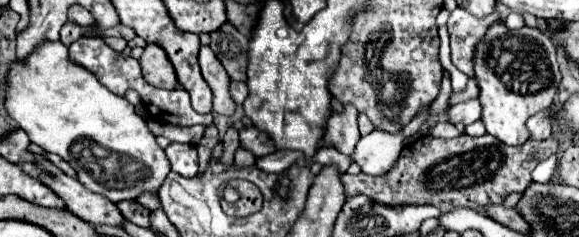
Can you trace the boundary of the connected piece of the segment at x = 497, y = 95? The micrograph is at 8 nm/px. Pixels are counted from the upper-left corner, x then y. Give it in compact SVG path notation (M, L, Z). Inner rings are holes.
M504 21L490 25L474 51L474 79L480 87L478 99L486 131L506 145L522 145L530 137L526 129L528 117L552 105L560 83L556 45L550 33L538 27L514 31L508 29ZM542 89L546 89L546 93L538 93Z

